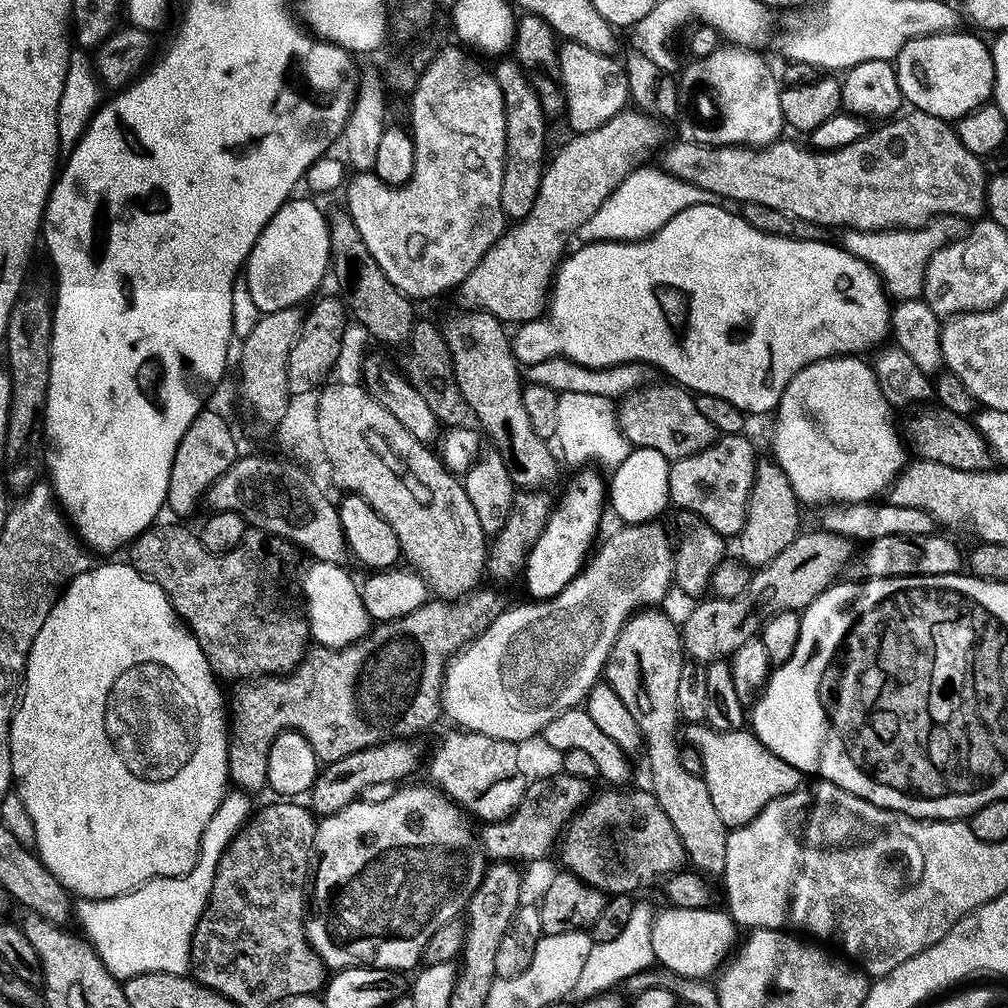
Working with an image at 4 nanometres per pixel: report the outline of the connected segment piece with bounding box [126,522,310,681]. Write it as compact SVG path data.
M172 522L176 524L160 524L146 529L145 532L140 533L131 544L127 545L126 556L127 563L131 564L133 568L138 569L146 579L153 580L162 591L166 594L166 598L170 602L170 606L175 612L176 616L186 625L189 632L198 642L198 646L202 646L202 650L206 654L206 658L210 662L213 672L221 681L224 680L252 680L255 676L262 676L258 678L273 678L282 677L285 674L291 674L306 657L306 649L310 644L308 621L299 612L296 613L294 609L288 605L288 600L284 597L284 592L280 589L280 575L284 572L284 564L280 561L280 551L286 548L285 541L269 536L268 533L260 531L259 528L251 526L245 527L244 537L242 542L234 550L230 550L221 556L211 556L202 546L199 535L195 531L192 532L188 528L183 528L183 523Z

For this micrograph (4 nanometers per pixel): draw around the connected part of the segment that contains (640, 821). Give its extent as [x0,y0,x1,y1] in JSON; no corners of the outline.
[558,791,686,894]

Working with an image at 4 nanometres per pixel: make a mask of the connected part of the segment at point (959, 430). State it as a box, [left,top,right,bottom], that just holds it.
[902,406,993,472]

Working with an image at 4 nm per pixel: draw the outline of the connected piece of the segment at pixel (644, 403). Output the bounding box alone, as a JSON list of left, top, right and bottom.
[618,382,718,462]

